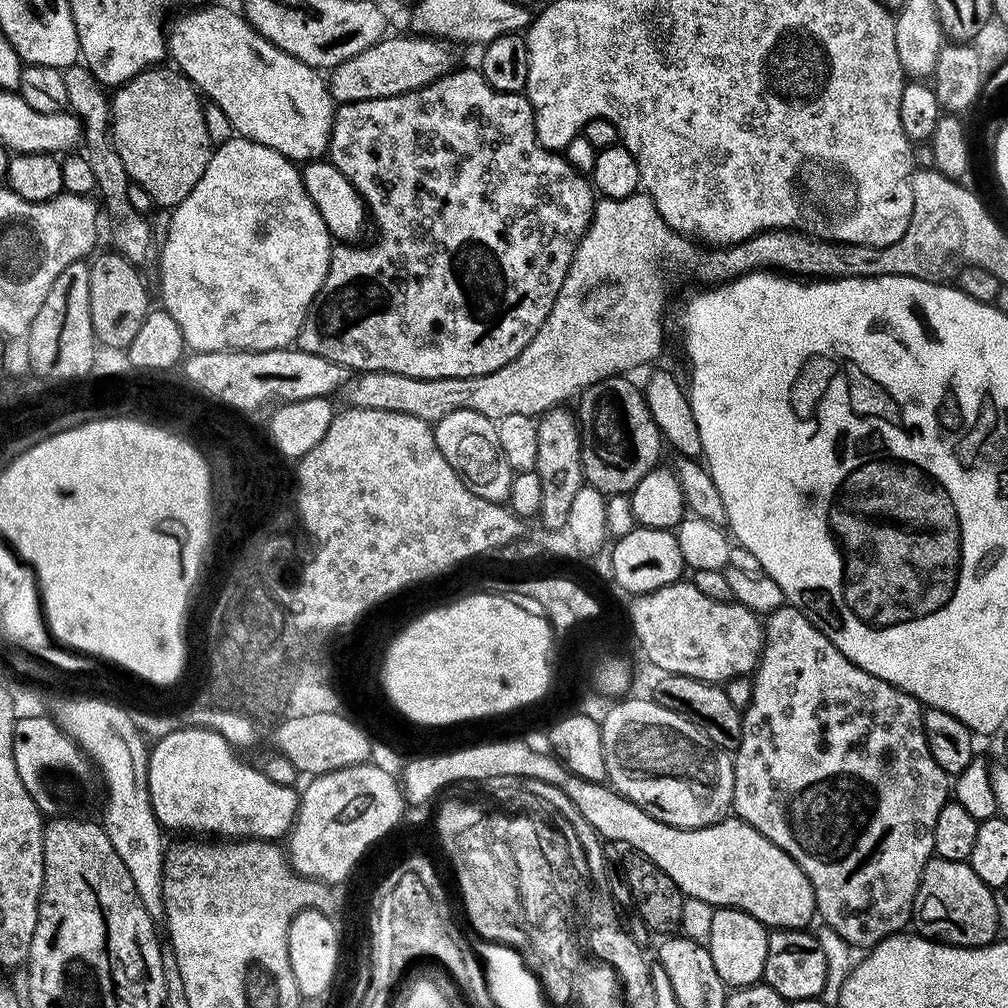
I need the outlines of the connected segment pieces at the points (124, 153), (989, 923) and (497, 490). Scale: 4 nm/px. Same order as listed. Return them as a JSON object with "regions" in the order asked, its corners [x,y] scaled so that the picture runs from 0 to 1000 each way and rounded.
{"regions":[[[[152,65],[118,84],[110,92],[110,141],[125,165],[130,182],[141,185],[149,192],[152,203],[170,208],[196,185],[200,169],[210,156],[212,144],[204,129],[203,100],[196,88],[174,66]]],[[[927,849],[924,851],[924,853],[922,853],[920,859],[918,859],[916,863],[916,869],[913,872],[912,877],[912,885],[909,888],[909,893],[906,897],[908,913],[907,917],[910,917],[911,919],[911,921],[909,921],[910,926],[912,928],[917,928],[921,932],[931,933],[933,936],[945,937],[948,939],[976,939],[979,937],[983,937],[989,932],[988,927],[992,919],[992,905],[990,903],[990,895],[987,889],[989,889],[987,884],[978,879],[977,875],[974,874],[974,871],[971,871],[970,867],[966,866],[963,856],[960,856],[959,854],[942,854]]],[[[450,407],[450,411],[442,411],[442,415],[432,418],[431,428],[435,446],[438,446],[438,454],[442,454],[444,461],[454,468],[458,475],[464,472],[461,480],[466,476],[468,476],[468,480],[472,480],[470,490],[474,490],[483,496],[503,497],[510,469],[508,463],[502,458],[502,450],[498,450],[498,446],[494,442],[494,427],[489,417],[474,411],[470,407]]]]}

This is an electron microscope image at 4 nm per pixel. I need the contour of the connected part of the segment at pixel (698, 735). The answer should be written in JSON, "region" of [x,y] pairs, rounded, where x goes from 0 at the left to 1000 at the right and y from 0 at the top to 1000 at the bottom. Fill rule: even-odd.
{"region":[[[650,693],[622,694],[608,697],[611,699],[593,718],[597,744],[601,748],[602,777],[653,815],[670,821],[699,821],[723,813],[730,775],[727,747],[713,742],[699,726],[688,720],[688,716],[677,712],[677,708],[669,704],[661,704],[661,700],[651,697]]]}

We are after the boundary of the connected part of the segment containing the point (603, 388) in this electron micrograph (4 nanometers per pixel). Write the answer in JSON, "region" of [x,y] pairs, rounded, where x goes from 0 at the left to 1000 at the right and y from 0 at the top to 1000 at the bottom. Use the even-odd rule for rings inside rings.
{"region":[[[622,372],[603,373],[591,381],[580,385],[573,394],[573,420],[577,439],[577,462],[579,463],[579,475],[588,484],[592,484],[603,492],[618,492],[626,489],[628,484],[645,470],[648,464],[656,459],[655,440],[657,434],[649,415],[643,406],[643,400],[639,398],[639,390],[634,384],[623,378]]]}

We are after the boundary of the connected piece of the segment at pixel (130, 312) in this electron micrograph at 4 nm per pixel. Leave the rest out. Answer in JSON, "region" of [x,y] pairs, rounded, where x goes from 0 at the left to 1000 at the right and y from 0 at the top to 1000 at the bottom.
{"region":[[[106,248],[87,262],[89,268],[89,319],[95,332],[96,338],[104,345],[120,345],[126,347],[129,339],[137,331],[141,319],[145,316],[149,309],[147,303],[147,286],[143,283],[143,278],[139,275],[140,267],[130,262],[112,248]]]}

